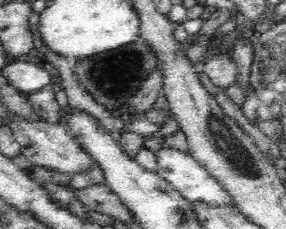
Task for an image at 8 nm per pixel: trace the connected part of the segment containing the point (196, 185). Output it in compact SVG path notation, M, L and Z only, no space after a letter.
M167 146L159 148L155 157L157 174L167 180L185 199L192 203L200 200L210 205L234 206L231 194L190 153Z

